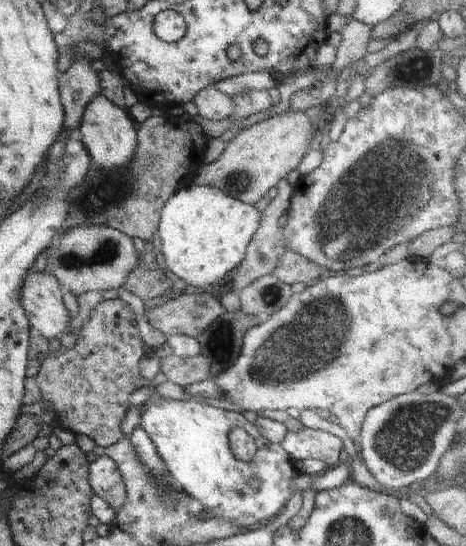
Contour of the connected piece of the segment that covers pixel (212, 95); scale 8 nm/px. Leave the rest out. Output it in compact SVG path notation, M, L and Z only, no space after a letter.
M215 85L198 91L193 98L197 105L198 114L211 121L232 118L234 115L234 103L230 96L217 90Z

